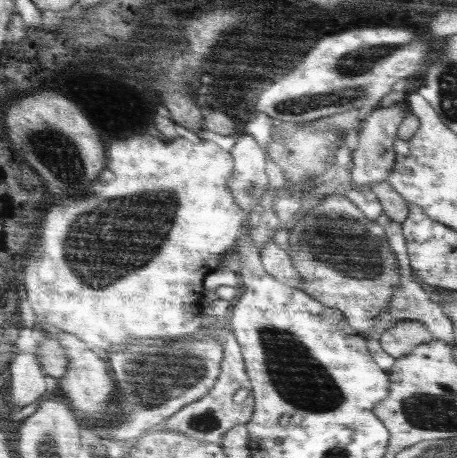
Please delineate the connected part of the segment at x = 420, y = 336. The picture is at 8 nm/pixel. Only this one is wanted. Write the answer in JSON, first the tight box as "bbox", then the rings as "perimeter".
{"bbox":[380,321,433,357],"perimeter":[[[402,321],[387,329],[380,338],[380,345],[393,357],[410,354],[416,346],[433,341],[432,333],[418,321]]]}

